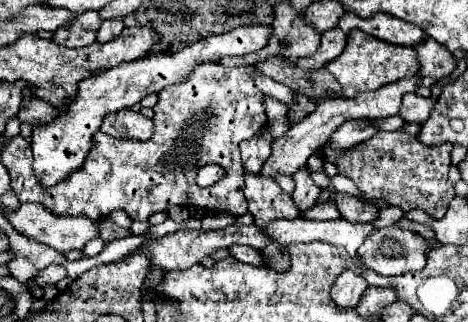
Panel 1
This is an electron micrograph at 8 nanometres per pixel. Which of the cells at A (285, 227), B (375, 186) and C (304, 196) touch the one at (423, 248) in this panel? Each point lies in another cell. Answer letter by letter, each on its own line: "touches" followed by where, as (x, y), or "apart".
A: touches (363, 242)
B: apart
C: apart

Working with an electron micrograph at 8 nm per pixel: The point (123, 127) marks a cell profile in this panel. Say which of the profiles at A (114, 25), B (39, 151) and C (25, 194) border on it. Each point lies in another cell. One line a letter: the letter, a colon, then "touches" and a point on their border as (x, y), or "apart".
A: apart
B: touches (112, 113)
C: touches (130, 139)

